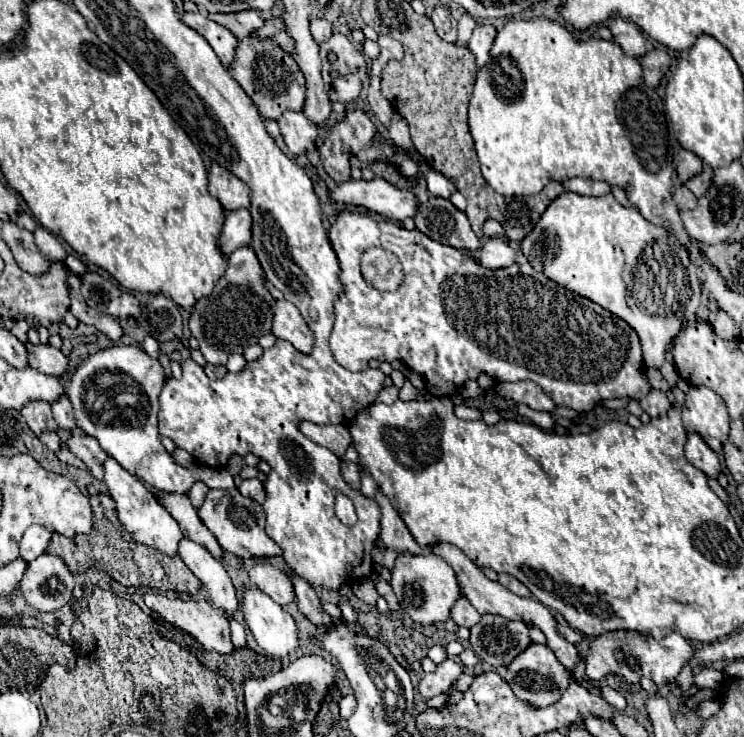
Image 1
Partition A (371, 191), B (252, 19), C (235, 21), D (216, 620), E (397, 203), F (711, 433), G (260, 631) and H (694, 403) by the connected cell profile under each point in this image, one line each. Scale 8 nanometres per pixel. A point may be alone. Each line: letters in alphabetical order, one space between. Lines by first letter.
A E
B C
D
F H
G

